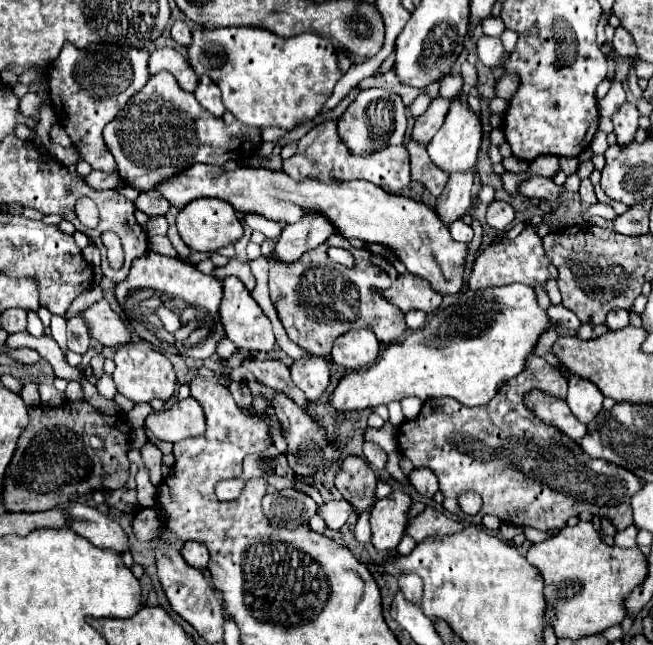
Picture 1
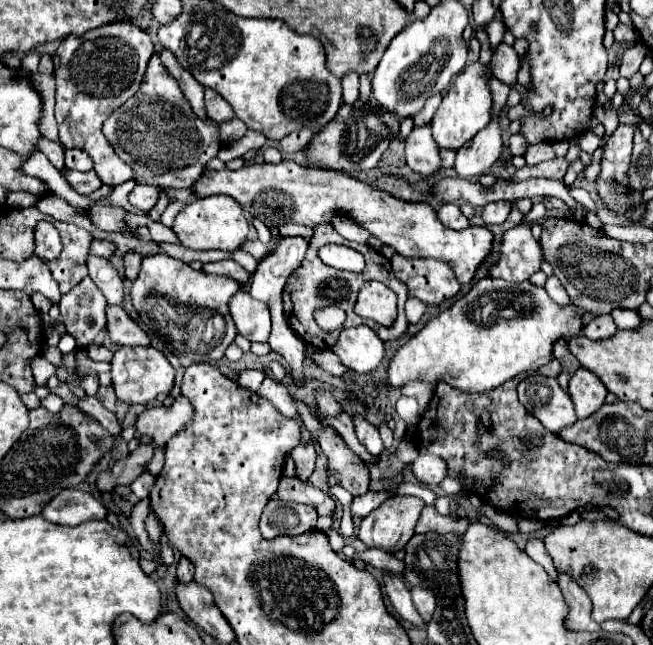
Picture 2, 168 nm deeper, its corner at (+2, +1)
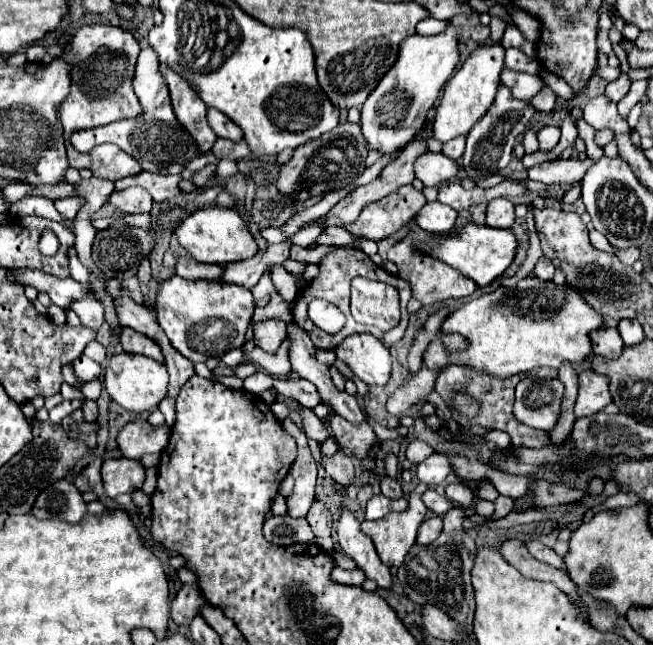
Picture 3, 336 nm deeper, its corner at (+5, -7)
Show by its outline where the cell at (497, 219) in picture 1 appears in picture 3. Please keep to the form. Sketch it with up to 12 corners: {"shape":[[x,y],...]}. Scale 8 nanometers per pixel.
{"shape":[[509,199],[487,205],[487,225],[509,229],[515,221]]}

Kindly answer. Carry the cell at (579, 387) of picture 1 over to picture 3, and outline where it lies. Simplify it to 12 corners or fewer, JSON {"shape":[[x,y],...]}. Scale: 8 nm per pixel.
{"shape":[[595,371],[579,373],[575,417],[611,403],[609,381]]}

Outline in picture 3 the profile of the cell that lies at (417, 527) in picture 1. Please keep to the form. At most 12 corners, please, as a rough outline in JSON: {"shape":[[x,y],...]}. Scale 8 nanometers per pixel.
{"shape":[[429,517],[421,523],[417,543],[429,545],[443,529],[441,517]]}

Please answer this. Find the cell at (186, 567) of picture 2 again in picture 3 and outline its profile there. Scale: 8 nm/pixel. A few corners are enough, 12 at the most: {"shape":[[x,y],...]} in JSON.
{"shape":[[183,583],[171,601],[171,619],[189,625],[205,597]]}

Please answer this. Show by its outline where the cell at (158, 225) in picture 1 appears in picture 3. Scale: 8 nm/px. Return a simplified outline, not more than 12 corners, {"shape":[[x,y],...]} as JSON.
{"shape":[[141,171],[119,179],[115,191],[139,185],[157,205],[171,203],[181,191],[181,175]]}

